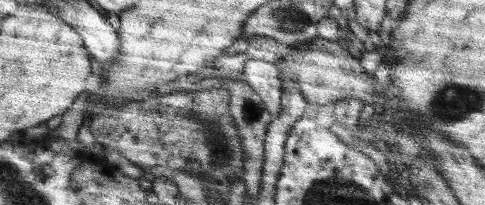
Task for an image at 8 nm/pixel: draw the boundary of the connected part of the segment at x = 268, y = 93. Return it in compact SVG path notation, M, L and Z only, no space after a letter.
M248 59L243 74L247 82L264 101L271 118L278 117L281 110L281 78L274 63L259 59Z

